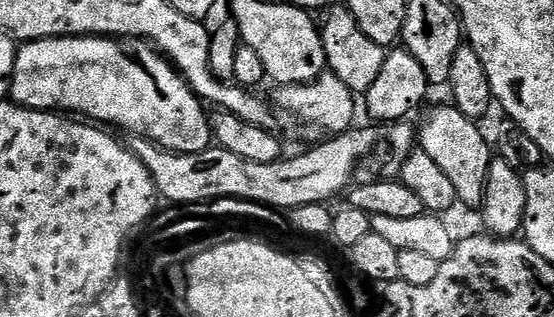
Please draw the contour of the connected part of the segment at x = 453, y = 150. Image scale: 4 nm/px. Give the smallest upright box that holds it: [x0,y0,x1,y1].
[416,105,492,209]

